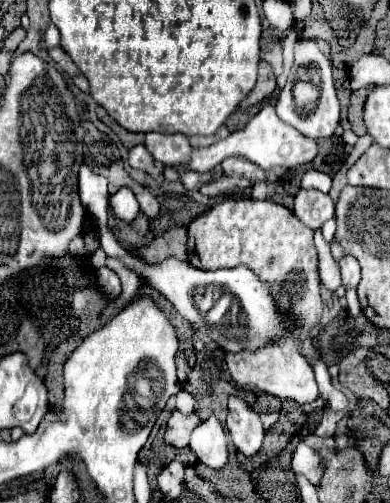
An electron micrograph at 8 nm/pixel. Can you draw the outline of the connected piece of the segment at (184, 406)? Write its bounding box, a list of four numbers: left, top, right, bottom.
[176,389,194,413]

